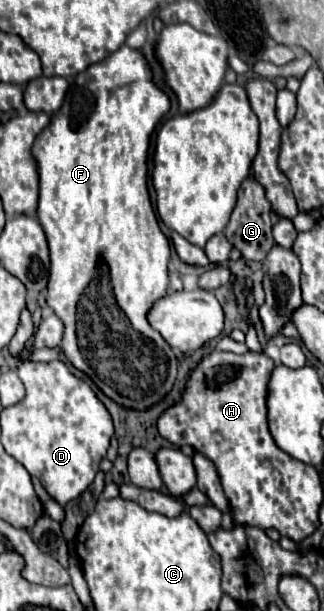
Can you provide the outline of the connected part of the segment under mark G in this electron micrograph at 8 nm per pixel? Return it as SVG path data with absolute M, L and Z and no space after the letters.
M250 176L242 182L238 192L238 204L230 216L230 222L224 230L224 236L230 240L232 246L236 246L244 258L248 260L264 260L270 248L274 246L272 240L272 220L270 220L270 204L264 196L264 188Z

